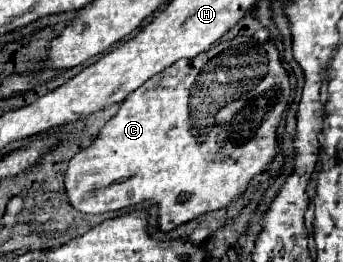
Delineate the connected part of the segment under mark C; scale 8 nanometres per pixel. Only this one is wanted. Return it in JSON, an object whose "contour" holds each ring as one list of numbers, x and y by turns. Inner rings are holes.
{"contour":[[236,36,234,40,228,40,224,44,214,44,210,50,198,54,196,58,192,60,178,60,174,62,172,66,168,66,166,70,162,70,160,74,152,76,144,86,140,86,138,90,134,90,124,102,122,102,122,108,118,110,118,114,106,122,106,126,100,130,96,142,78,152,70,164,68,164,68,170,66,170,66,192,68,192,68,198,70,198,70,204,84,212,84,214,100,214,100,212,110,212,110,210,120,210,120,208,128,208,128,206,134,206,134,204,140,204,144,200,154,200,158,202,160,210,158,210,158,224,164,232,176,228,178,224,184,224,196,216,202,216,206,212,214,212,214,210,220,210,224,206,228,206,230,202,238,200,250,180,256,176,256,174,262,174,266,170,266,166,274,160,276,152,278,152,278,140,276,140,276,128,278,128,278,122,284,114,284,110,288,108,288,98,290,98,290,76,288,72,284,70,282,66,282,60,280,60,280,54,278,54,278,48,272,44,272,42,260,42,260,40,254,40,250,36]]}

